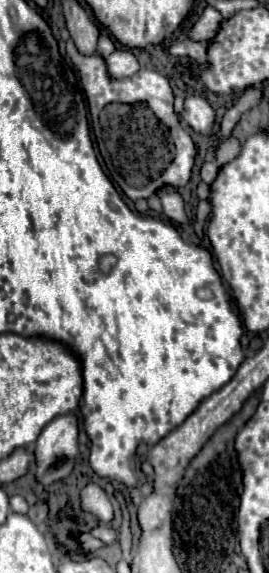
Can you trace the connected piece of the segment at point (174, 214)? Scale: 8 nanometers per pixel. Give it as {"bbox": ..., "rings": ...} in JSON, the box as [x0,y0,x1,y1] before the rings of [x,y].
{"bbox":[157,190,188,224],"rings":[[[177,190],[173,192],[159,192],[157,194],[161,204],[163,204],[163,214],[167,218],[171,218],[173,222],[179,222],[179,224],[188,223],[188,217],[185,216],[185,208],[183,208],[183,198]]]}

